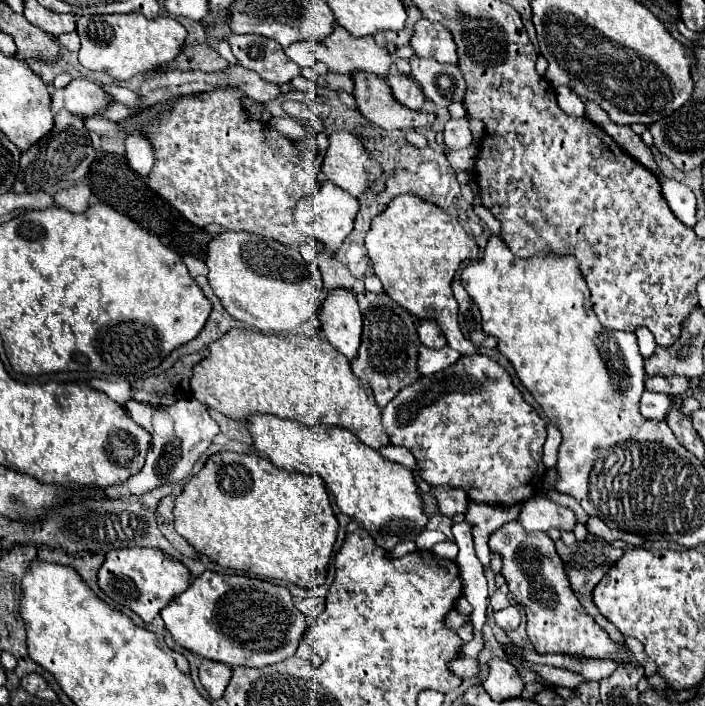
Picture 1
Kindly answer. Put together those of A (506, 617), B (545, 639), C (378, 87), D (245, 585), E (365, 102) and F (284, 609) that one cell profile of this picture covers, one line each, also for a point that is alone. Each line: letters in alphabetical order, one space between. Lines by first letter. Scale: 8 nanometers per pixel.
A
B
C E
D F

